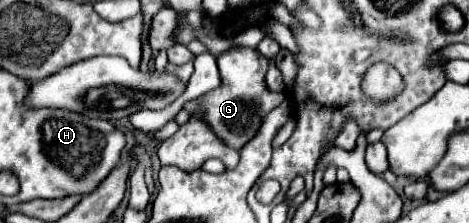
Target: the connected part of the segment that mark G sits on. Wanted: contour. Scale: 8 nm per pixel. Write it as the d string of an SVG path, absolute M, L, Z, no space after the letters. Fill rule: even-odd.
M252 48L228 50L224 56L218 58L218 68L220 68L220 86L206 92L204 96L186 102L184 108L188 110L190 116L200 114L202 120L206 120L206 124L214 130L214 134L218 134L218 138L226 142L226 146L242 150L242 146L250 142L250 138L254 138L254 134L262 126L264 116L284 100L284 94L272 92L266 86L264 76L268 70L268 60L258 50Z

